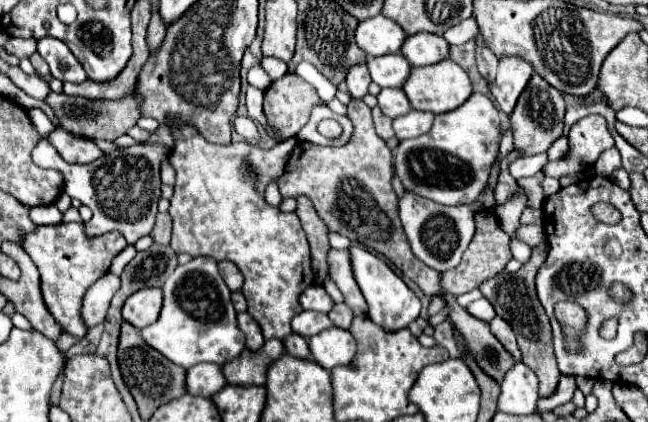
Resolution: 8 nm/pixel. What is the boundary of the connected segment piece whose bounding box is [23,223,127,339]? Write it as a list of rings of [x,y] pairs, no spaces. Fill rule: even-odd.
[[[59,223],[59,225],[43,225],[37,227],[33,233],[27,233],[23,247],[41,273],[41,291],[51,315],[69,335],[79,339],[85,337],[89,327],[81,319],[83,295],[101,275],[109,271],[113,257],[127,247],[125,237],[113,231],[89,239],[83,231],[83,223],[67,223],[67,225]]]

